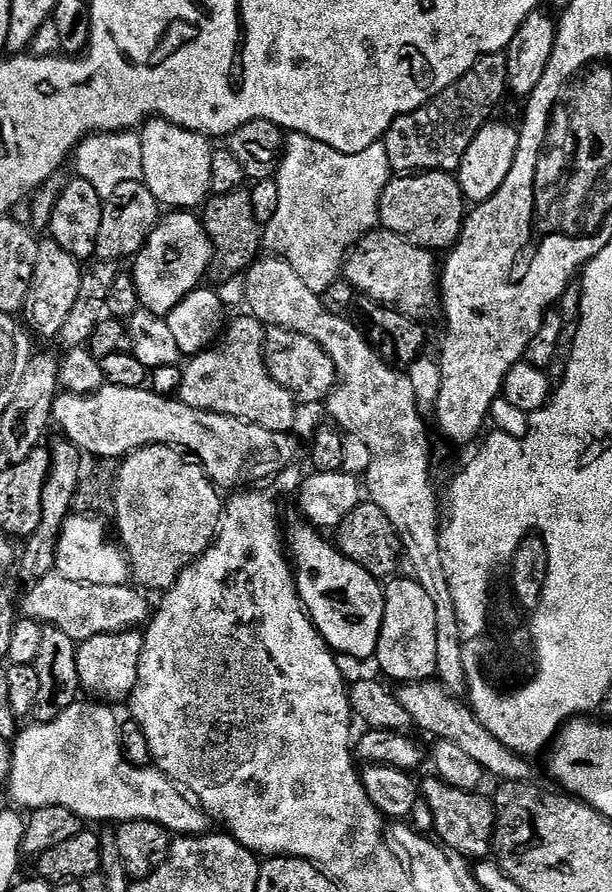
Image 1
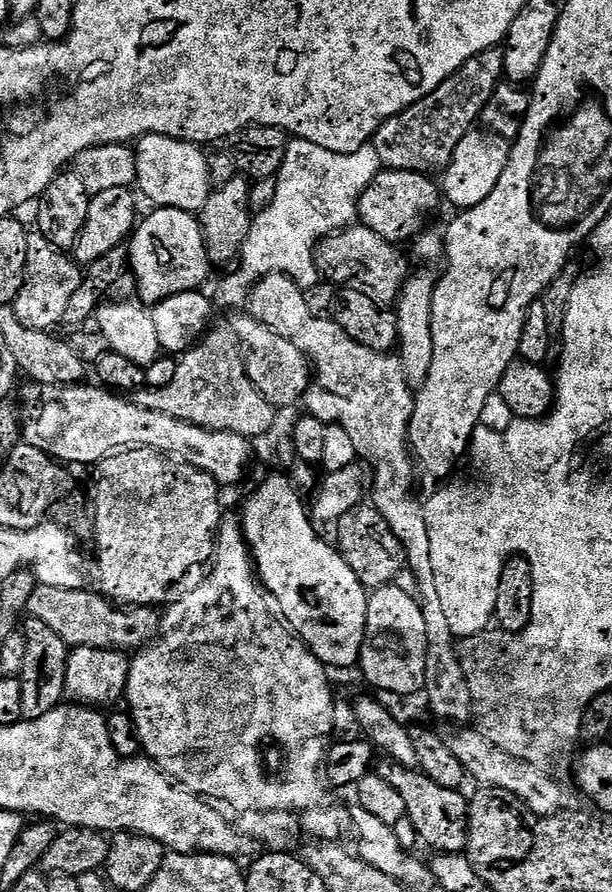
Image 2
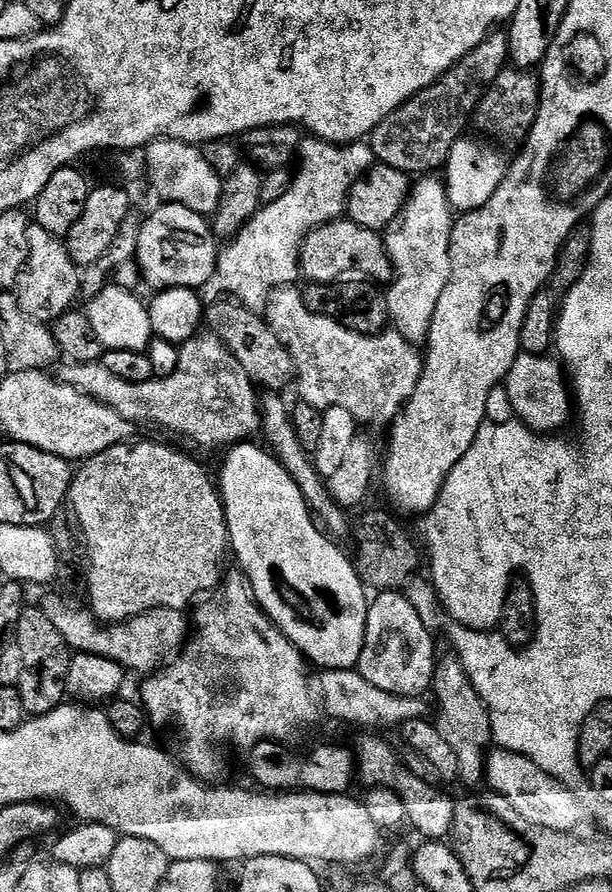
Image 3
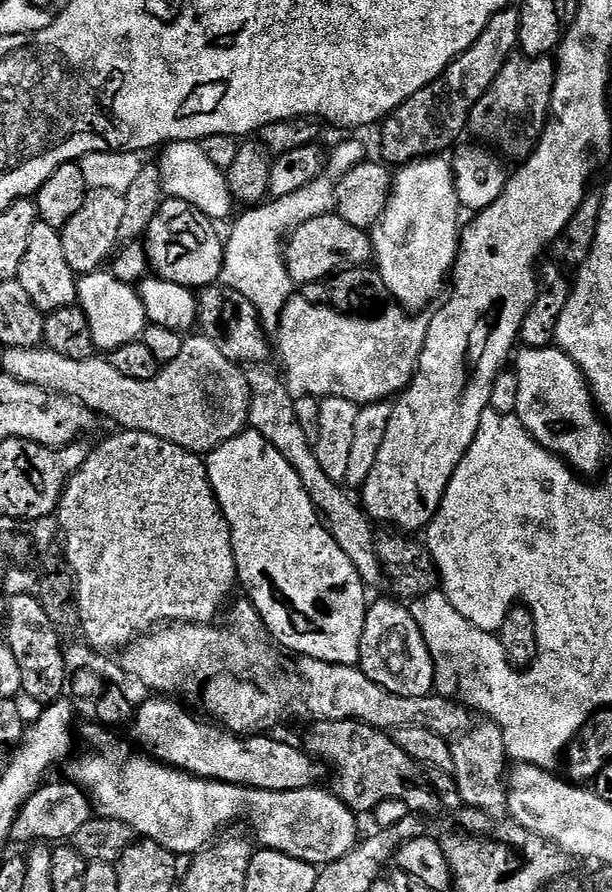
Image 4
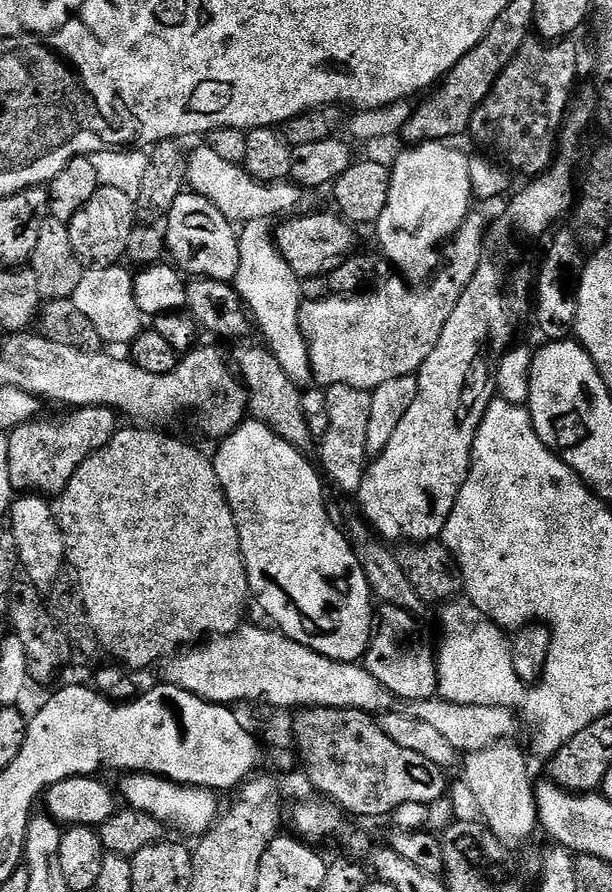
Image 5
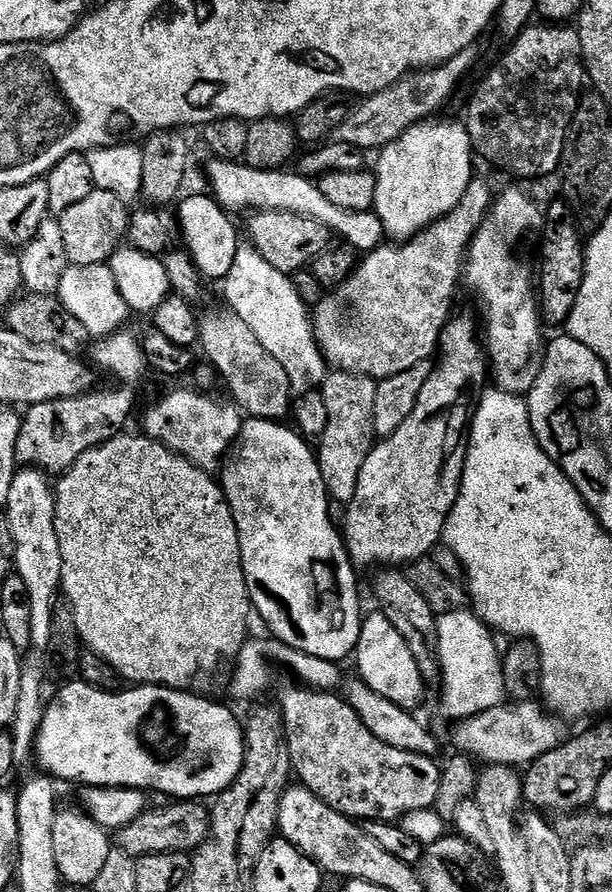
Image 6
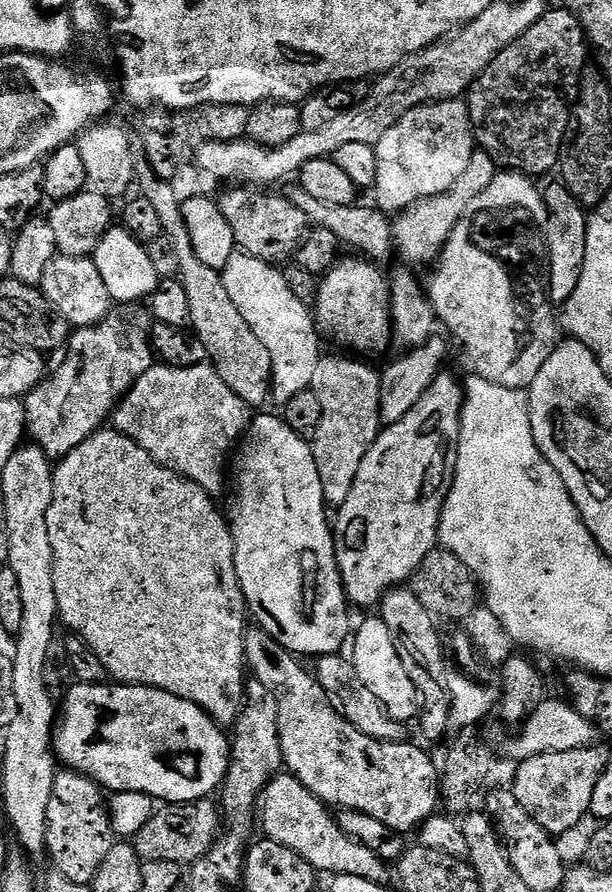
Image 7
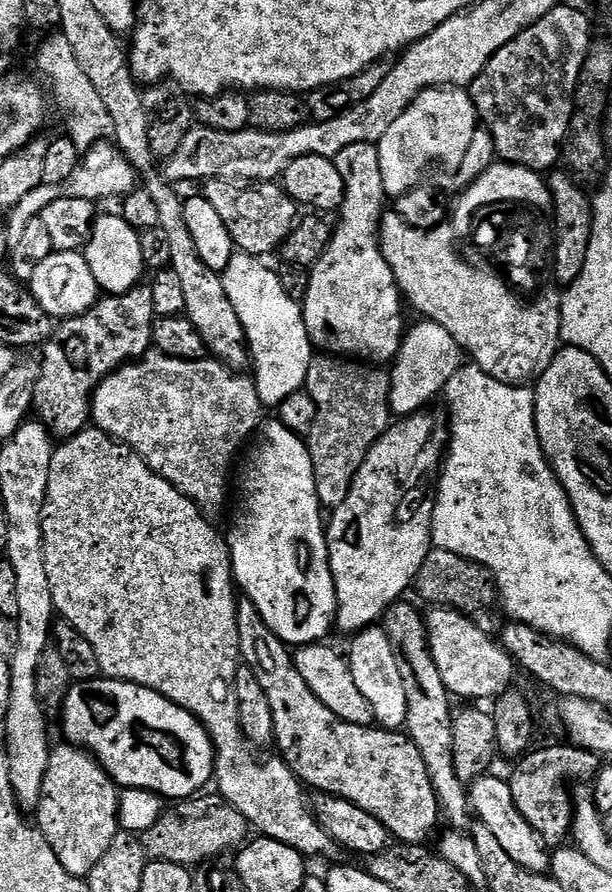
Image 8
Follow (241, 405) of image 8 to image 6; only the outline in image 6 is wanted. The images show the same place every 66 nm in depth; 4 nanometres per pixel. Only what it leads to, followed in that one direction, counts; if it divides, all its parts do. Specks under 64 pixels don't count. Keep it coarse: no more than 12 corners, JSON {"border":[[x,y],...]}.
{"border":[[176,388],[143,435],[215,473],[242,423],[235,403]]}

